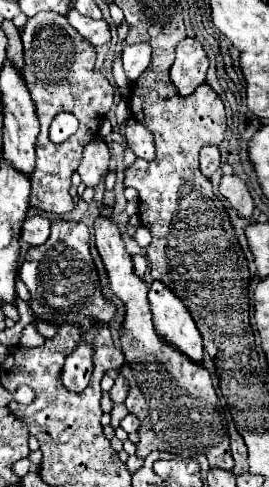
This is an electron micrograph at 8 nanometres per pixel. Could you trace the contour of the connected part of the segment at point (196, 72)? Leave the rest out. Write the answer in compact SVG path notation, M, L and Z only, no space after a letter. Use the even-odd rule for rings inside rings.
M186 38L176 46L176 60L170 68L170 82L174 82L180 96L190 96L206 78L208 56L196 38Z

